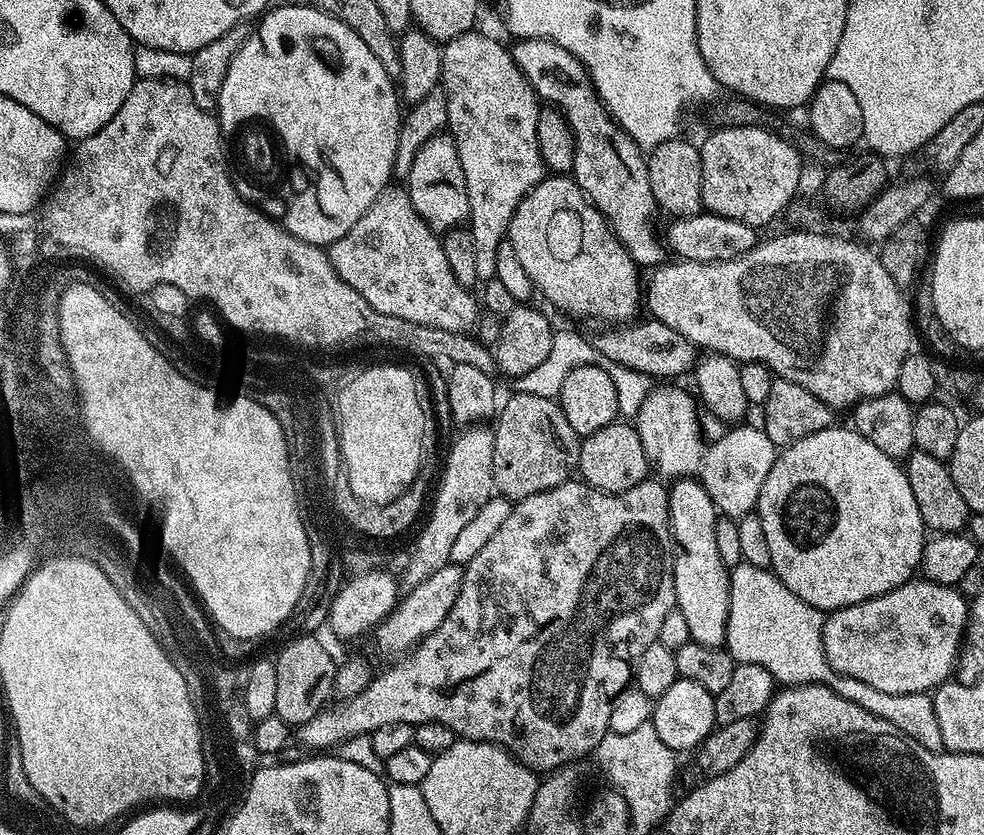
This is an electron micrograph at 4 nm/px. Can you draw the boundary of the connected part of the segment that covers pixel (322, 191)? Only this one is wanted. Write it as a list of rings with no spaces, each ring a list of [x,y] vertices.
[[[284,2],[281,8],[274,8],[265,11],[259,17],[260,25],[249,31],[246,42],[238,50],[238,54],[234,54],[230,62],[230,70],[226,70],[226,78],[222,82],[220,95],[216,97],[215,106],[220,121],[220,135],[224,138],[231,163],[234,165],[235,175],[242,185],[240,197],[250,204],[255,204],[260,211],[267,212],[269,216],[279,220],[286,231],[302,238],[302,242],[330,246],[338,238],[345,236],[354,226],[354,222],[358,222],[358,218],[362,218],[362,214],[370,210],[370,206],[379,198],[381,192],[389,187],[394,176],[393,168],[398,150],[402,104],[398,99],[398,88],[393,77],[386,74],[382,62],[378,62],[370,46],[366,46],[366,42],[362,42],[362,38],[358,38],[358,34],[354,34],[350,26],[346,26],[330,14],[322,14],[306,6],[294,6],[290,2]]]

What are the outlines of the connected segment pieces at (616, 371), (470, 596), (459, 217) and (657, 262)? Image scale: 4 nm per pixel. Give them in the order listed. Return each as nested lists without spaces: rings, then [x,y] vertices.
[[[558,330],[553,333],[550,354],[546,354],[544,361],[539,366],[534,366],[534,370],[530,370],[530,374],[522,374],[518,378],[519,391],[538,395],[540,398],[556,400],[562,390],[562,382],[566,382],[570,370],[578,370],[578,366],[586,366],[587,364],[598,364],[602,370],[606,370],[606,374],[610,374],[610,379],[614,382],[614,390],[618,390],[618,398],[622,402],[626,402],[628,416],[635,418],[642,402],[646,402],[648,393],[654,387],[653,381],[638,370],[630,370],[618,366],[618,362],[610,362],[610,358],[603,356],[592,345],[591,339],[587,335],[585,337],[579,336],[576,332],[560,332]]]
[[[656,478],[643,480],[625,492],[600,492],[597,488],[590,487],[583,482],[567,482],[554,486],[553,489],[542,490],[532,494],[524,500],[517,500],[512,505],[510,518],[502,522],[502,526],[470,558],[470,562],[463,565],[464,577],[462,590],[442,626],[430,633],[425,640],[421,640],[411,652],[403,658],[397,659],[396,664],[389,672],[373,675],[372,681],[358,695],[345,699],[344,704],[333,703],[325,706],[310,722],[299,725],[299,743],[308,750],[332,750],[335,744],[348,740],[351,736],[367,737],[374,730],[387,724],[429,724],[438,722],[442,726],[450,726],[457,737],[466,740],[477,740],[483,744],[497,744],[511,756],[516,757],[527,768],[540,774],[548,774],[571,765],[572,760],[580,760],[584,755],[595,753],[599,743],[608,731],[610,722],[611,703],[608,699],[608,672],[616,668],[612,660],[621,660],[622,663],[631,665],[640,659],[646,646],[656,643],[658,629],[661,628],[666,614],[676,608],[676,591],[674,590],[674,574],[672,561],[674,549],[672,546],[672,527],[668,521],[668,488],[660,485]]]
[[[436,135],[418,150],[406,179],[406,191],[414,210],[437,234],[459,228],[469,219],[466,174],[462,174],[462,158],[458,158],[458,146],[451,135]]]
[[[520,38],[515,43],[516,45],[511,45],[510,48],[514,62],[522,70],[522,74],[528,79],[533,90],[536,91],[537,97],[545,105],[558,109],[570,122],[576,143],[574,166],[570,173],[572,179],[588,195],[588,201],[608,219],[612,233],[618,238],[618,242],[622,242],[622,246],[628,251],[633,262],[644,270],[659,268],[666,260],[666,256],[664,256],[666,244],[661,233],[660,236],[656,233],[658,209],[654,194],[650,190],[648,162],[645,153],[634,143],[630,134],[626,134],[616,125],[616,121],[612,119],[606,106],[598,98],[596,89],[586,79],[583,62],[574,54],[570,54],[570,50],[558,46],[558,42],[553,40]]]

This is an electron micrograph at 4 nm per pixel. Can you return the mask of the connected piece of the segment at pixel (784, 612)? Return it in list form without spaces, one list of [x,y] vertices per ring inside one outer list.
[[[741,562],[731,569],[728,585],[730,614],[726,647],[737,664],[753,664],[762,666],[762,670],[770,670],[780,686],[821,684],[832,688],[834,694],[842,694],[842,698],[854,702],[854,706],[862,706],[862,710],[878,714],[878,718],[890,722],[890,726],[898,726],[898,730],[914,738],[918,746],[926,746],[926,750],[931,752],[944,751],[942,729],[934,715],[931,695],[927,692],[882,694],[882,690],[874,690],[874,686],[866,682],[858,682],[858,678],[837,674],[830,662],[826,662],[822,646],[825,613],[810,606],[810,602],[802,602],[802,598],[785,586],[775,572]]]

